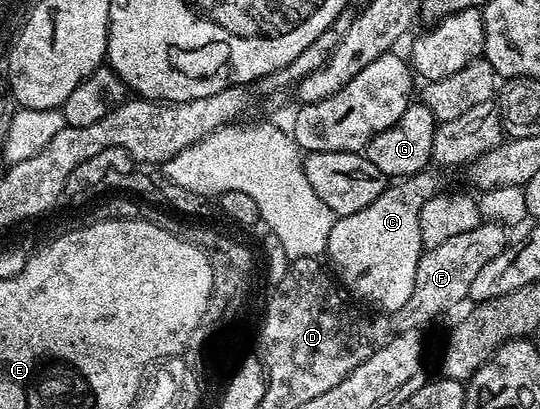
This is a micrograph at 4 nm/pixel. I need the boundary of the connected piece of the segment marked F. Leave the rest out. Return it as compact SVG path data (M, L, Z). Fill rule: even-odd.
M482 222L468 233L458 233L450 237L444 245L435 245L422 250L417 260L415 273L415 289L411 293L411 301L403 305L403 309L395 312L398 328L401 331L417 331L425 327L436 315L444 313L448 307L469 299L471 280L479 274L479 269L491 261L491 257L499 257L499 253L507 245L506 228L500 223Z

